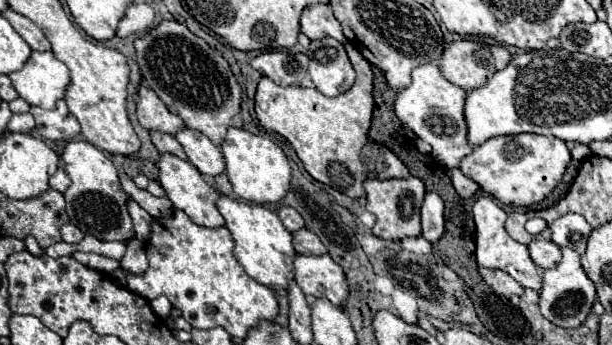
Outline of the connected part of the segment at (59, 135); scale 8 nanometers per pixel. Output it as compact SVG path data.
M59 101L57 107L51 111L45 111L41 107L31 107L29 113L35 117L37 133L45 139L71 141L81 133L79 123L75 115L71 115L71 111L67 109L65 101Z

